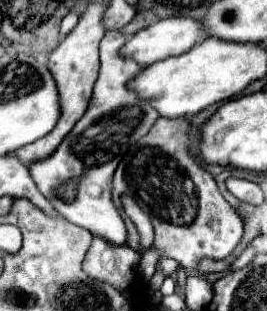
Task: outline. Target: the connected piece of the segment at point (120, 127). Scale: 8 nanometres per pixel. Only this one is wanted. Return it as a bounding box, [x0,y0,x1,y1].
[30,31,160,245]

